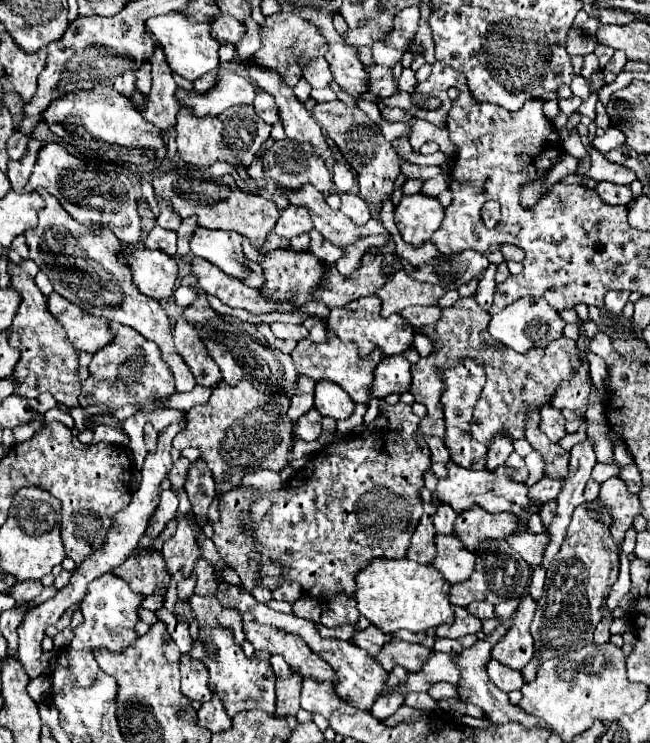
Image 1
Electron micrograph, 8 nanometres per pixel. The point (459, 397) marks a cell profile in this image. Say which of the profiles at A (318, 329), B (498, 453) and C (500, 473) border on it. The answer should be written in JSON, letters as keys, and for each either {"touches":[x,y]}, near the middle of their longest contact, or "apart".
{"A":"apart","B":{"touches":[485,457]},"C":{"touches":[466,467]}}

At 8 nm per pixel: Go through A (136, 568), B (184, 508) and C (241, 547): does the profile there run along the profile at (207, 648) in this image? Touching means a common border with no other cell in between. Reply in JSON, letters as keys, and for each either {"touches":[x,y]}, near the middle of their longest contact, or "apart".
{"A":"apart","B":"apart","C":"apart"}

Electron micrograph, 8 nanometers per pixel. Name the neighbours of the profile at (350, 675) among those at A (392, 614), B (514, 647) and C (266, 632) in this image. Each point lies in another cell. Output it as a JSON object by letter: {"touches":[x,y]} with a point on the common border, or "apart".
{"A":"apart","B":"apart","C":{"touches":[306,646]}}

